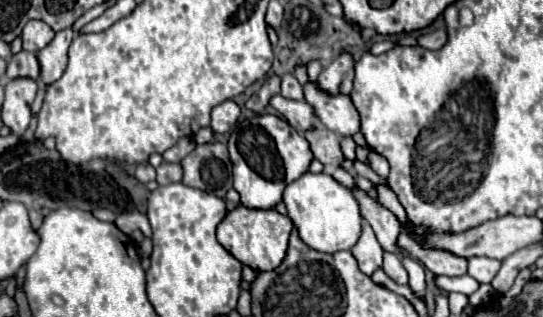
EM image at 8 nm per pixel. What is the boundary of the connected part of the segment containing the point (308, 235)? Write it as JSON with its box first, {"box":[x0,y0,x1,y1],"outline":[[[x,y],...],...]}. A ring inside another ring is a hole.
{"box":[284,174,362,254],"outline":[[[302,174],[296,182],[286,186],[284,204],[288,208],[288,216],[300,232],[300,238],[318,252],[334,254],[340,250],[350,250],[360,238],[362,216],[358,200],[352,190],[342,186],[330,174]]]}

